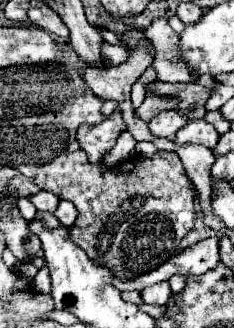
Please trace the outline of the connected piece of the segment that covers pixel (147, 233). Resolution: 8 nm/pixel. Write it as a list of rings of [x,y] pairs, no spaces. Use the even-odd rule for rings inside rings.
[[[83,150],[71,154],[63,152],[49,164],[39,166],[33,182],[41,190],[53,192],[57,198],[73,202],[79,210],[79,216],[71,226],[73,242],[77,242],[77,246],[81,246],[93,262],[99,262],[99,266],[107,266],[117,278],[131,280],[161,266],[165,260],[177,254],[181,238],[193,228],[195,222],[195,188],[175,152],[157,152],[153,158],[131,158],[109,172],[101,172],[101,168],[101,164],[91,166]]]

